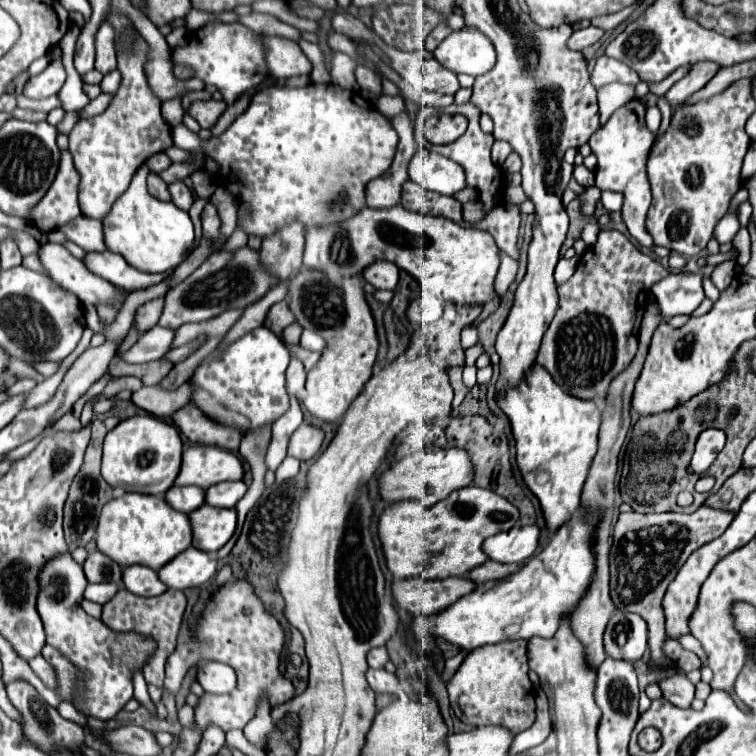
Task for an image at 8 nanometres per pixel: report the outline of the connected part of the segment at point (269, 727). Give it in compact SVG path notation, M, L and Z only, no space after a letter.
M260 702L256 718L250 720L242 732L244 732L244 736L246 736L246 740L248 740L250 744L254 744L256 748L264 748L264 744L266 744L266 740L268 740L268 734L274 730L274 726L276 726L276 724L272 722L268 704L266 704L266 702Z

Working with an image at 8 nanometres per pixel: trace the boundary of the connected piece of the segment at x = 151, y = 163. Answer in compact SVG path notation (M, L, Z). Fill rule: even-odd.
M164 152L152 156L152 158L146 162L146 166L148 166L152 172L162 172L162 170L166 170L170 164L172 164L172 160L170 160Z

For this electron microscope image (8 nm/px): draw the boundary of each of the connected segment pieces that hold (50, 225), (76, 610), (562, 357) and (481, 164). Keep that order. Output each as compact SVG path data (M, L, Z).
M62 152L58 176L48 194L28 216L28 222L40 228L42 232L50 232L56 230L60 224L66 224L72 218L76 218L80 214L78 182L80 176L74 170L70 152Z
M70 552L58 554L56 558L48 560L38 574L36 610L44 624L46 644L60 650L78 670L84 672L84 692L78 694L80 702L76 702L74 708L86 718L110 720L133 698L132 676L148 662L156 648L156 640L144 638L142 634L116 632L102 620L88 616L80 606L86 586L88 580L84 570L70 556Z
M600 230L596 244L586 248L580 258L580 266L574 276L558 286L558 310L544 334L538 362L550 372L554 382L574 398L604 402L604 394L616 378L634 358L638 346L638 330L644 314L644 302L650 294L650 288L668 276L668 270L654 258L642 254L622 232L618 230Z
M466 102L466 104L452 104L452 106L444 108L444 110L450 112L450 114L464 114L464 116L468 118L468 122L470 122L470 124L468 124L468 130L466 130L458 140L454 140L454 142L450 142L450 144L444 144L444 146L434 146L434 144L430 144L430 142L426 140L426 136L422 134L422 120L428 118L430 108L422 106L422 110L418 112L416 122L414 122L414 128L416 128L416 130L414 130L416 146L418 146L418 148L436 150L436 152L444 154L446 158L452 158L454 162L458 162L458 164L464 168L464 172L466 172L466 184L470 184L472 188L478 190L478 198L466 202L466 220L468 220L468 222L476 222L476 220L480 220L484 214L488 214L488 210L492 210L494 206L502 204L502 188L504 188L502 176L504 176L504 174L502 174L500 166L494 164L492 158L490 158L490 148L492 148L494 138L492 138L490 134L484 134L484 132L480 130L478 120L480 120L480 114L482 114L482 112L480 112L476 106L472 106L472 102Z

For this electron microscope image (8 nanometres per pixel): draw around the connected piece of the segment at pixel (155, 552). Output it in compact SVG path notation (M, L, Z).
M128 492L120 498L114 498L102 508L96 526L98 550L122 568L142 564L152 570L160 570L166 562L184 552L190 542L192 528L188 516L172 510L162 496Z

